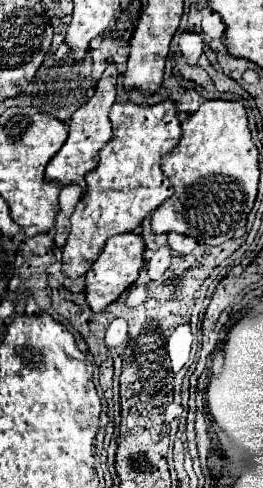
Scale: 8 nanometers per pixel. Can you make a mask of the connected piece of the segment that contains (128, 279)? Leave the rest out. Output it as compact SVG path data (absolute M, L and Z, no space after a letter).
M118 234L112 236L112 240L106 242L106 248L102 250L100 258L92 264L92 270L86 274L86 302L92 308L92 312L102 312L106 306L116 302L122 292L126 292L138 278L142 266L144 266L144 240L136 234Z

